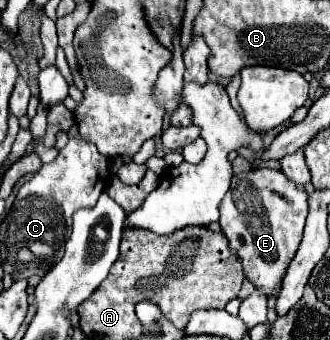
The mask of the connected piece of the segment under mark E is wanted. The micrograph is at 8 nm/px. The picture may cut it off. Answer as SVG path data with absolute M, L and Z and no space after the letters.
M252 169L250 175L238 173L232 177L230 193L232 197L224 197L220 203L222 233L242 259L244 273L254 281L256 287L270 295L274 287L278 287L300 245L308 215L308 195L288 181L278 169Z

